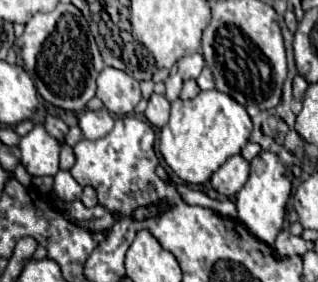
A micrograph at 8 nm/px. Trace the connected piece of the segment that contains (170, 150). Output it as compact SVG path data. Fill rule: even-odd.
M207 90L191 100L175 100L171 104L171 118L161 128L159 150L167 166L183 182L205 184L227 158L241 152L249 142L251 130L251 118L239 102L219 90Z

